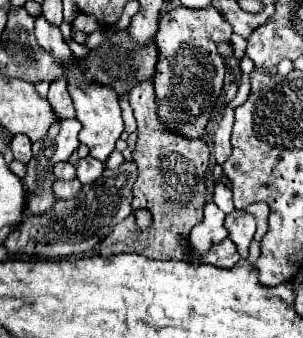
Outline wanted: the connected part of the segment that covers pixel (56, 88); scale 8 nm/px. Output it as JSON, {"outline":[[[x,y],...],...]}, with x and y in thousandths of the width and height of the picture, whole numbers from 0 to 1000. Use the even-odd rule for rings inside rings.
{"outline":[[[191,231],[185,243],[165,249],[158,302],[172,308],[191,349],[251,349],[251,325],[244,325],[231,278],[218,266],[218,237],[211,231]]]}

